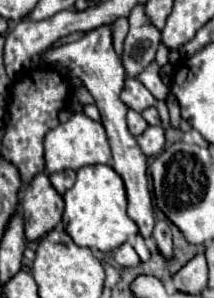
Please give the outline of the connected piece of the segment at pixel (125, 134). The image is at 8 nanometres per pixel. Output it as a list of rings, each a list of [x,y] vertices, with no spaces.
[[[100,27],[96,31],[86,33],[82,39],[64,43],[60,47],[50,47],[42,51],[36,61],[44,65],[58,65],[68,69],[70,77],[78,77],[82,85],[92,93],[96,99],[96,107],[100,109],[102,115],[102,125],[106,129],[110,149],[112,149],[112,169],[122,177],[126,185],[126,195],[128,195],[128,215],[130,219],[138,225],[142,237],[150,237],[154,229],[154,207],[152,207],[152,197],[150,197],[150,187],[148,187],[148,161],[142,149],[138,147],[134,135],[128,131],[126,125],[126,111],[128,107],[120,101],[120,91],[124,87],[126,71],[122,67],[122,61],[116,57],[112,49],[112,29],[110,27]]]

